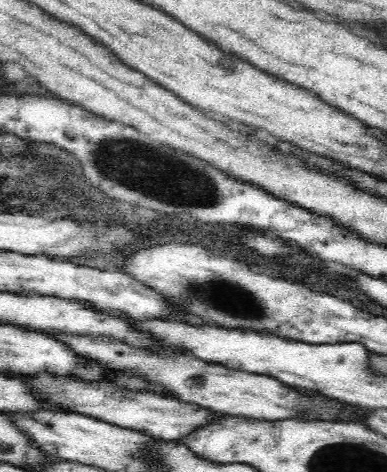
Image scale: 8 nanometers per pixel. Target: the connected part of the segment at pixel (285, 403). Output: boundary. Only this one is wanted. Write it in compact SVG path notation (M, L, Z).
M46 332L46 335L54 336L58 341L69 345L76 355L95 361L103 365L109 371L125 371L125 373L135 373L136 377L145 377L157 385L163 385L168 391L171 391L180 401L195 403L200 407L217 412L226 416L242 416L247 420L264 420L268 422L282 421L287 419L295 420L316 420L320 422L362 422L365 423L367 413L371 412L364 407L350 405L337 399L331 399L325 395L307 395L304 390L290 387L282 383L279 379L268 375L258 375L246 371L233 370L223 365L210 364L194 356L177 355L171 358L164 358L146 350L132 348L122 342L106 340L106 338L92 338L92 336L72 336L60 334L60 332Z

